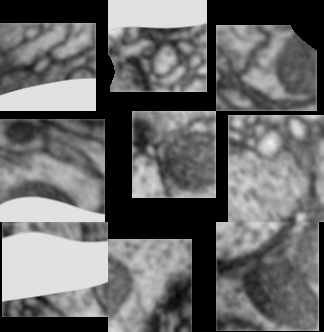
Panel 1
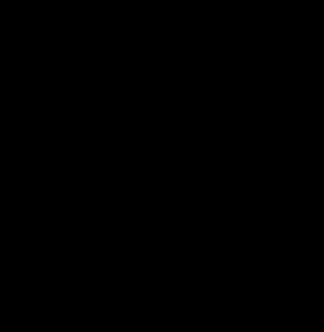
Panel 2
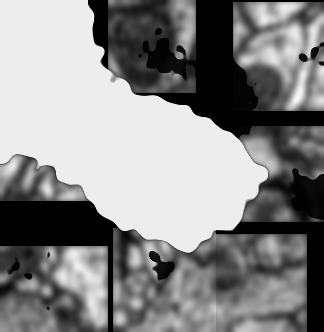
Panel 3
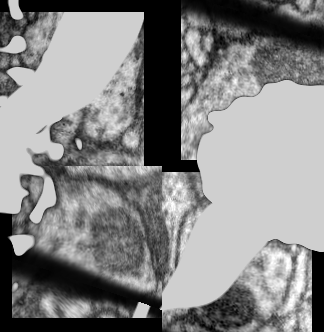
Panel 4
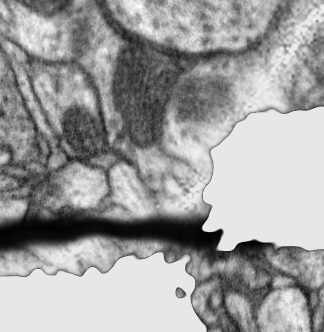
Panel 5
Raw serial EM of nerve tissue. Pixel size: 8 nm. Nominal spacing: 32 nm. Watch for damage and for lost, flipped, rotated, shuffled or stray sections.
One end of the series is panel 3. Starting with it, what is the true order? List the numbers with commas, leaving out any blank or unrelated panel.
3, 5, 4, 1

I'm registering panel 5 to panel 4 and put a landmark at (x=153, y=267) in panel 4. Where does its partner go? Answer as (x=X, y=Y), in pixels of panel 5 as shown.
(x=159, y=129)

